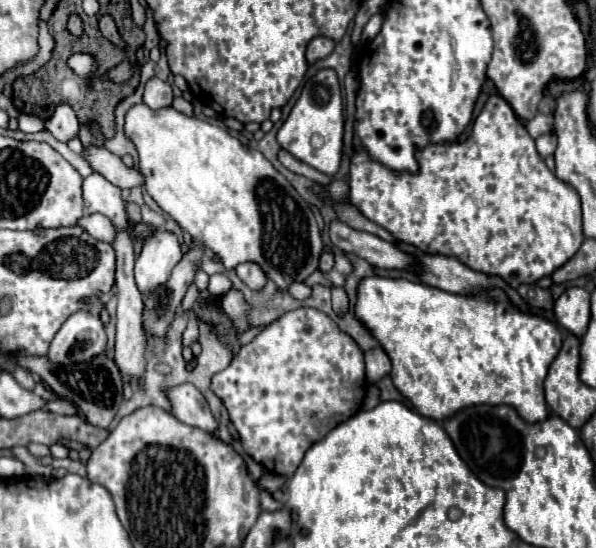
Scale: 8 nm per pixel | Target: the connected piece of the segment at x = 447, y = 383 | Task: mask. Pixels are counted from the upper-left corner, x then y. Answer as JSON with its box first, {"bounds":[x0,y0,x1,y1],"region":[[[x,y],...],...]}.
{"bounds":[355,276,561,422],"region":[[[367,276],[361,278],[357,288],[355,316],[379,340],[393,364],[391,378],[395,388],[409,398],[421,416],[441,422],[441,418],[449,418],[449,414],[455,414],[461,406],[485,402],[493,406],[517,406],[521,418],[527,422],[541,422],[541,418],[547,418],[549,410],[543,398],[543,380],[549,362],[553,362],[557,350],[561,350],[561,330],[549,318],[511,304],[503,288],[493,286],[475,294],[451,294],[405,278]]]}

